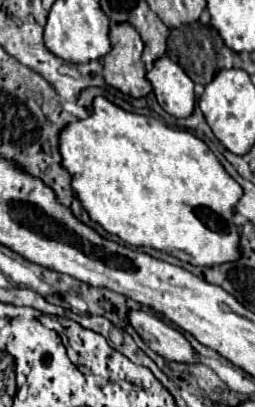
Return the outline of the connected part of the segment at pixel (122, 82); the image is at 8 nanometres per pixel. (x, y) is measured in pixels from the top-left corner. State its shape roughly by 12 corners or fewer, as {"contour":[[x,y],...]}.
{"contour":[[111,24],[103,78],[119,92],[151,92],[143,42],[131,24]]}

